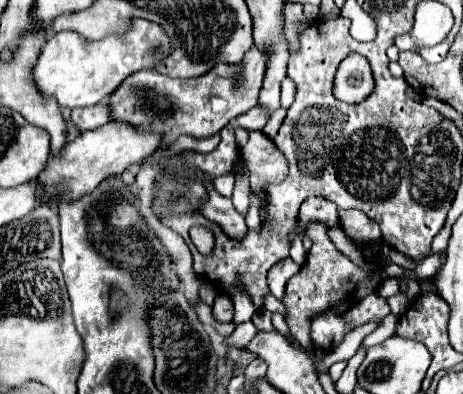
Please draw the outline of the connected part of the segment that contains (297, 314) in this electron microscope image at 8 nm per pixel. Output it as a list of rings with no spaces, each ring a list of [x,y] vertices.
[[[315,222],[309,226],[309,230],[301,232],[303,237],[313,240],[311,250],[307,252],[307,260],[303,268],[293,276],[287,284],[283,304],[287,306],[287,324],[291,328],[291,334],[303,344],[305,348],[315,350],[315,346],[309,340],[309,326],[311,326],[311,316],[315,312],[323,312],[337,300],[351,300],[351,294],[355,292],[357,284],[365,278],[365,270],[353,264],[345,254],[341,254],[333,242],[327,236],[327,226],[321,222]]]

